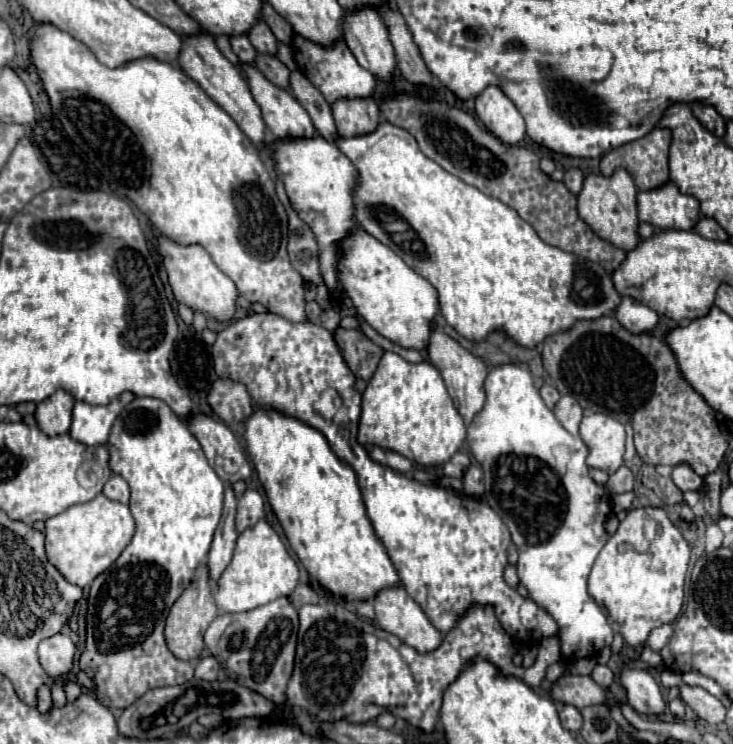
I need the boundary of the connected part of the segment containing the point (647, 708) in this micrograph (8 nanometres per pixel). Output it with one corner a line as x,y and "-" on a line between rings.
624,667
622,685
628,693
628,703
642,715
660,717
666,711
660,687
648,671
630,671

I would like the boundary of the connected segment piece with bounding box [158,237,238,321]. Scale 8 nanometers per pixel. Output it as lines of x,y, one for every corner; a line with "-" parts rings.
158,237
158,253
162,255
162,263
178,303
182,301
190,309
198,309
218,321
226,321
236,313
236,285
214,265
202,245
178,245
168,237

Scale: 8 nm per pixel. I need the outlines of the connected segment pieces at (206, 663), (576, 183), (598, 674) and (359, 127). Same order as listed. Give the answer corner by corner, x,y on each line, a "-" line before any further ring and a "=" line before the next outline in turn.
212,655
204,657
202,661
198,661
198,665
196,665
196,677
198,679
214,681
216,675
218,675
218,661
=
572,167
572,169
566,169
564,173
564,185
570,189
570,193
578,195
578,191
582,189
582,181
584,181
584,175
580,169
=
596,665
594,667
594,671
592,671
592,675
590,675
598,685
602,685
602,687
608,687
610,683
612,683
612,671
606,667
606,665
=
374,97
338,99
332,103
332,115
342,137
370,133
380,123
380,111

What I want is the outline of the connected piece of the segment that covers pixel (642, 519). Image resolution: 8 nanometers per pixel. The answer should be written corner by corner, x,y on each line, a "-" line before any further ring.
640,507
640,509
630,509
628,515
620,521
618,531
606,541
604,549
600,551
592,573
588,577
588,593
594,597
594,601
608,611
608,621
618,633
624,637
624,641
632,647
644,645
648,633
662,625
662,623
672,623
684,601
684,579
686,579
686,569
690,561
690,547
682,533
672,525
668,519
666,511
660,507

